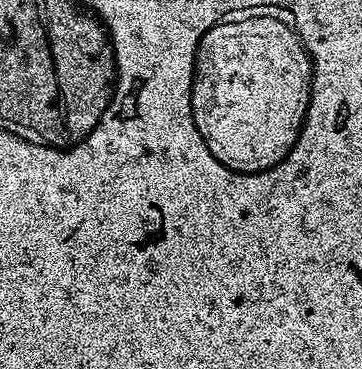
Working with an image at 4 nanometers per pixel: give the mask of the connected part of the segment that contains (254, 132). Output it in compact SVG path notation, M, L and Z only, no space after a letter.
M250 19L250 23L210 31L202 43L202 55L198 55L194 115L198 115L198 127L202 127L206 143L214 147L214 155L226 159L230 167L246 167L246 171L274 163L298 131L298 119L306 107L306 83L310 83L306 55L282 23Z

